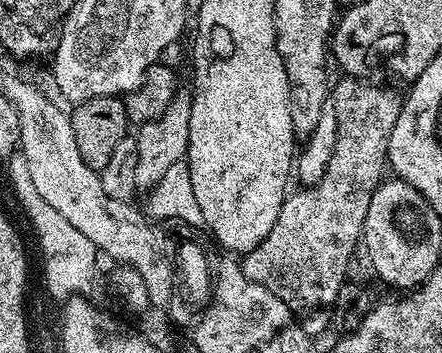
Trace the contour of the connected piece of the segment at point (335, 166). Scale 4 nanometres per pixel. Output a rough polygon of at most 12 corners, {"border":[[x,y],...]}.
{"border":[[331,87],[338,132],[246,276],[313,336],[386,178],[401,95]]}

